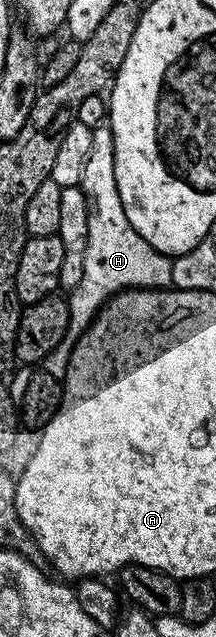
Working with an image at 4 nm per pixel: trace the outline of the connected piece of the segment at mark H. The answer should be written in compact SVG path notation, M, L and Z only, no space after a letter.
M103 125L94 128L92 137L92 153L88 153L88 165L84 165L84 177L80 184L83 191L92 200L90 212L90 228L88 229L88 249L84 253L84 277L80 277L80 285L69 292L70 320L68 321L68 333L66 339L60 341L58 348L44 360L44 370L50 375L61 376L66 370L70 360L70 348L87 329L90 323L102 310L102 306L119 291L132 291L135 289L166 289L172 284L172 265L174 259L168 255L161 255L124 217L124 205L120 205L120 197L116 189L116 169L114 168L114 138L109 126Z

